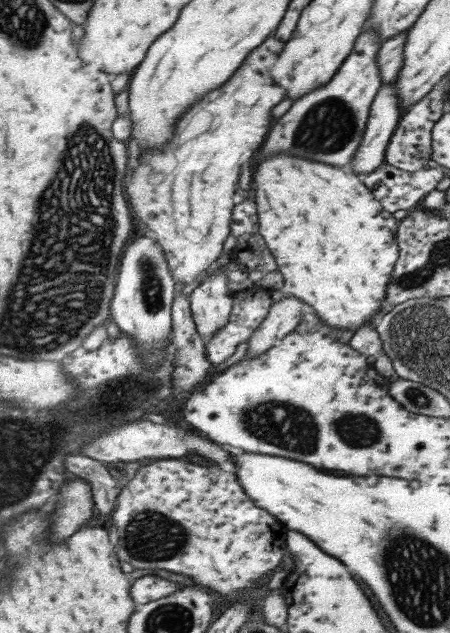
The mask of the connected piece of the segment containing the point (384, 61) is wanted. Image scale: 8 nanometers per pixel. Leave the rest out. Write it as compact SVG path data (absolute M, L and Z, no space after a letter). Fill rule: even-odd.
M407 31L394 39L385 42L378 53L377 68L383 85L396 83L404 66L404 49L407 42Z

